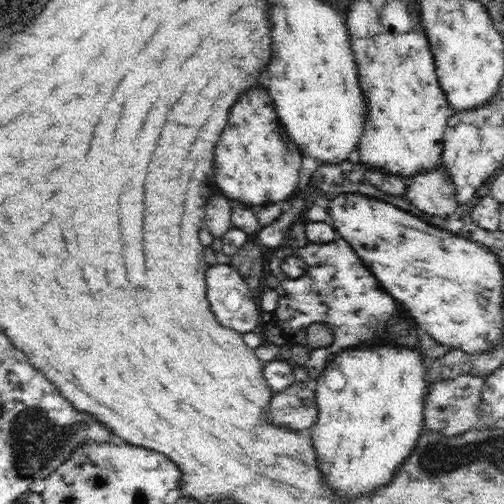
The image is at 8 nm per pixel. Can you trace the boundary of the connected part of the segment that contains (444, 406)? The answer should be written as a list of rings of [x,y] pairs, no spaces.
[[[466,375],[454,380],[434,382],[434,384],[428,385],[426,387],[426,400],[423,412],[425,429],[441,433],[444,436],[456,437],[464,434],[464,432],[480,428],[477,424],[484,386],[484,378],[473,375]]]

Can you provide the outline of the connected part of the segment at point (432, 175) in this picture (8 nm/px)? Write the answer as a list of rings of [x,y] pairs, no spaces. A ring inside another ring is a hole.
[[[442,163],[432,168],[432,170],[428,170],[428,172],[418,173],[410,178],[405,197],[410,199],[416,208],[438,217],[452,214],[459,205],[452,177],[450,177],[450,173],[446,171],[446,167]]]

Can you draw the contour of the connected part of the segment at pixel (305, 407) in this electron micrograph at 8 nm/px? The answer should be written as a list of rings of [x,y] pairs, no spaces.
[[[299,381],[285,389],[272,396],[268,420],[276,426],[284,426],[290,430],[312,428],[318,414],[316,392],[308,388],[306,383]]]

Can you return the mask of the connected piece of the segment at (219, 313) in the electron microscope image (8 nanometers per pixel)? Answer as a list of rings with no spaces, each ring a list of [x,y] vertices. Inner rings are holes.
[[[213,264],[209,266],[206,275],[207,299],[216,320],[224,327],[236,332],[252,332],[258,324],[260,306],[256,305],[246,281],[242,279],[240,271],[233,264]]]

